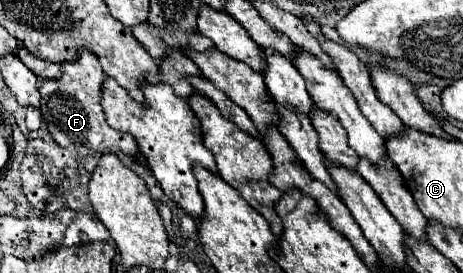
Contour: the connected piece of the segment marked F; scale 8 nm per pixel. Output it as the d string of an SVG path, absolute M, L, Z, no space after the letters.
M82 50L80 58L76 62L64 62L62 64L62 76L58 80L44 80L40 82L40 110L44 116L44 122L48 126L48 132L66 150L72 150L76 158L86 158L92 156L92 152L102 152L108 146L118 146L126 156L138 156L140 150L136 146L136 140L126 134L118 132L108 126L102 106L100 106L100 94L104 88L104 70L98 62L98 58Z

